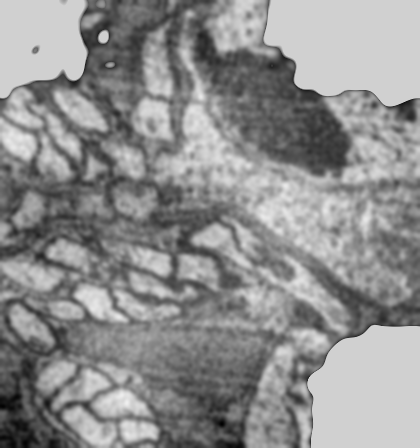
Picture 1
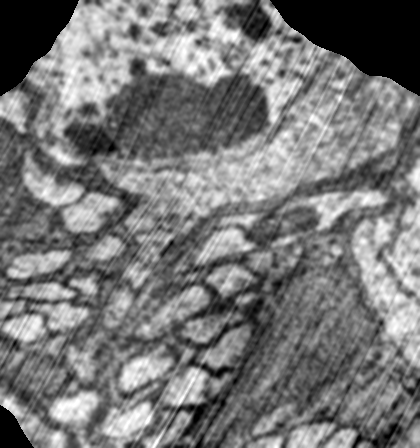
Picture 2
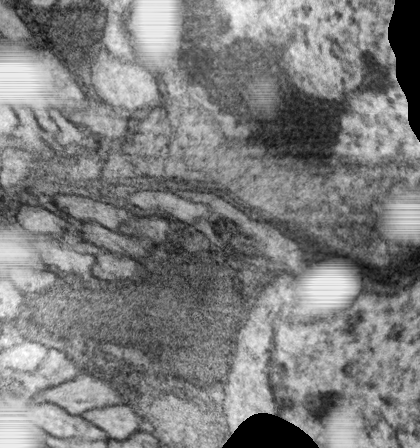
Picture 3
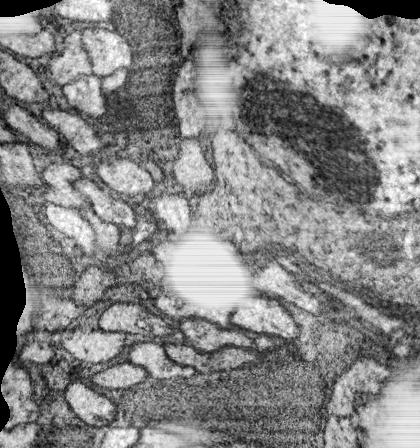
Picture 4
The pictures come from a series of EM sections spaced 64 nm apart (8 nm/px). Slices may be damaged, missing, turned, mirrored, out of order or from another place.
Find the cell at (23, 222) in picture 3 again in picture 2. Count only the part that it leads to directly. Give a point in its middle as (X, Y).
(139, 370)

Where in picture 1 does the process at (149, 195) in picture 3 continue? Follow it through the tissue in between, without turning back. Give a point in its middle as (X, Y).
(214, 236)

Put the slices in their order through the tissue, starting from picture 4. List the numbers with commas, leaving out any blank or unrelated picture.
4, 1, 2, 3

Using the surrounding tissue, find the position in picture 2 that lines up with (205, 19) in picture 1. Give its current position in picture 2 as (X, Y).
(57, 114)

